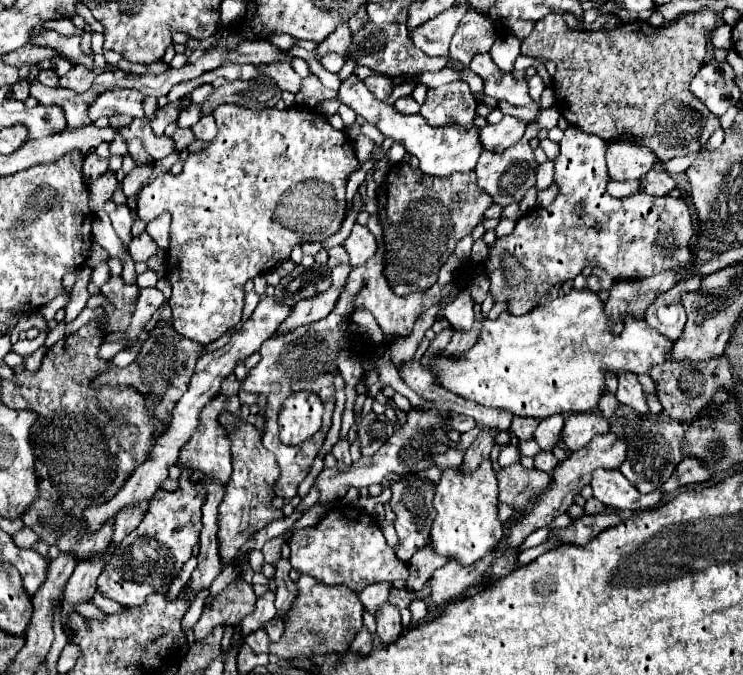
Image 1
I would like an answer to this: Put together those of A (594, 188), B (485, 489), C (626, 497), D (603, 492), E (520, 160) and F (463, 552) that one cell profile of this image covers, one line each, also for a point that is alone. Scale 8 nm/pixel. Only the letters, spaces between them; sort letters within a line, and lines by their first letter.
A
B F
C D
E

